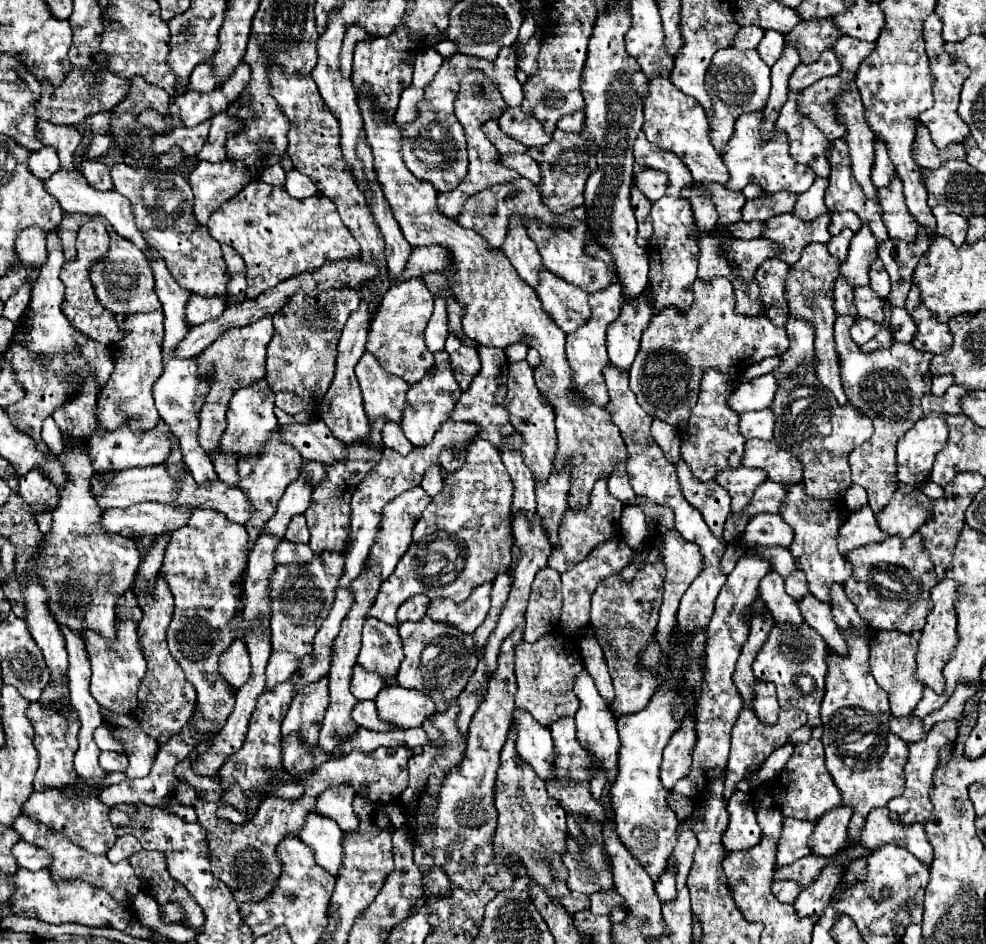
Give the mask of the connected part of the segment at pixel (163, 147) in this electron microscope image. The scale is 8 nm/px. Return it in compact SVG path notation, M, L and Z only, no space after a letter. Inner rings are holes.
M205 120L199 124L199 128L175 128L169 136L155 140L155 154L163 154L169 150L169 146L179 146L187 156L193 156L201 150L201 146L207 140L207 132L211 128L211 120Z

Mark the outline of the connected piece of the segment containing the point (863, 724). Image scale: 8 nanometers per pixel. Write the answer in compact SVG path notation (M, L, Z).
M843 632L849 654L829 654L829 674L825 678L825 698L821 702L823 720L823 746L825 764L837 788L841 790L843 804L855 808L849 822L849 838L857 840L867 814L873 808L887 806L889 800L903 794L905 776L903 766L909 756L907 744L889 730L891 710L887 692L873 680L869 668L869 640Z

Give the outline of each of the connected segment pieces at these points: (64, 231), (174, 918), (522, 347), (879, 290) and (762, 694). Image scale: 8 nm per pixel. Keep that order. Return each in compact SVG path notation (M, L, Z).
M65 214L61 224L59 224L59 228L57 228L57 236L61 238L65 260L73 260L75 258L75 238L77 238L77 232L81 228L81 222L83 222L81 216Z
M165 904L161 908L161 916L163 916L163 922L181 922L181 908L177 904Z
M513 344L513 346L507 346L505 348L509 360L521 360L521 358L525 358L527 356L527 350L529 350L527 344Z
M875 260L875 262L871 264L869 276L871 276L869 286L873 288L873 292L875 292L883 302L887 302L887 296L889 296L889 292L891 292L891 280L889 280L889 274L885 272L881 260Z
M757 682L753 710L755 710L757 718L765 726L773 726L777 722L777 716L779 716L781 706L777 702L777 692L775 692L775 686L773 684L769 684L769 682Z

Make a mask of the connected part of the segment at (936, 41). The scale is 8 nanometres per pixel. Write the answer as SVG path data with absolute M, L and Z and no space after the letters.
M929 14L923 26L923 34L925 34L925 46L927 46L927 56L929 56L929 68L935 76L933 82L933 96L935 96L935 104L925 110L919 120L923 126L929 128L931 138L935 142L937 148L947 148L949 144L963 144L965 138L969 136L969 128L967 124L959 118L957 114L957 104L959 104L959 94L961 94L961 86L965 82L965 78L969 76L969 70L965 64L951 60L945 50L943 50L943 38L941 38L941 20L937 18L937 14Z

